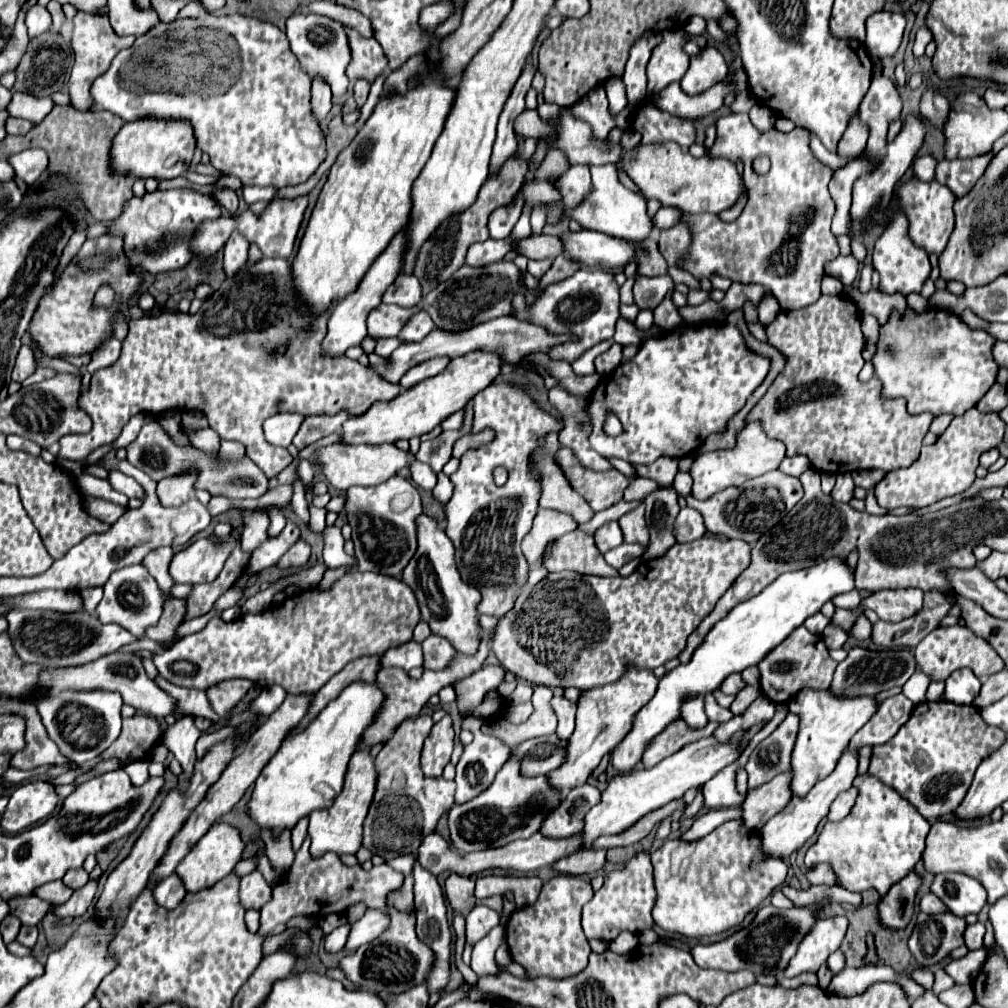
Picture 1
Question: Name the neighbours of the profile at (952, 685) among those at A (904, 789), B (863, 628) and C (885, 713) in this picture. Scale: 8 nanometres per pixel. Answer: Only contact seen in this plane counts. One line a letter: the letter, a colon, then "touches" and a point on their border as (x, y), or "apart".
A: touches (956, 702)
B: apart
C: apart

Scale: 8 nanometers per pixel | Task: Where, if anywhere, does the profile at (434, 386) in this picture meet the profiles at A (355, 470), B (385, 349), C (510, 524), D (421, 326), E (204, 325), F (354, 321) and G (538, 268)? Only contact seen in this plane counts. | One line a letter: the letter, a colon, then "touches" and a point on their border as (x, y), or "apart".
A: touches (367, 444)
B: apart
C: touches (481, 390)
D: apart
E: touches (376, 402)
F: apart
G: apart

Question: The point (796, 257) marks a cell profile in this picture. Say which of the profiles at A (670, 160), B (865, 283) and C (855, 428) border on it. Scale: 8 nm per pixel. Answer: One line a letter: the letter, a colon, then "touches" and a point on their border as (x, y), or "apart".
A: touches (700, 213)
B: apart
C: touches (803, 307)

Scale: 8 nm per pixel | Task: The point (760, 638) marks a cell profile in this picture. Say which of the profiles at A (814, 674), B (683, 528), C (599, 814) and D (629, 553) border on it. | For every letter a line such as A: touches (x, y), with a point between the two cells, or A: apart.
A: touches (777, 645)
B: apart
C: touches (626, 772)
D: apart

